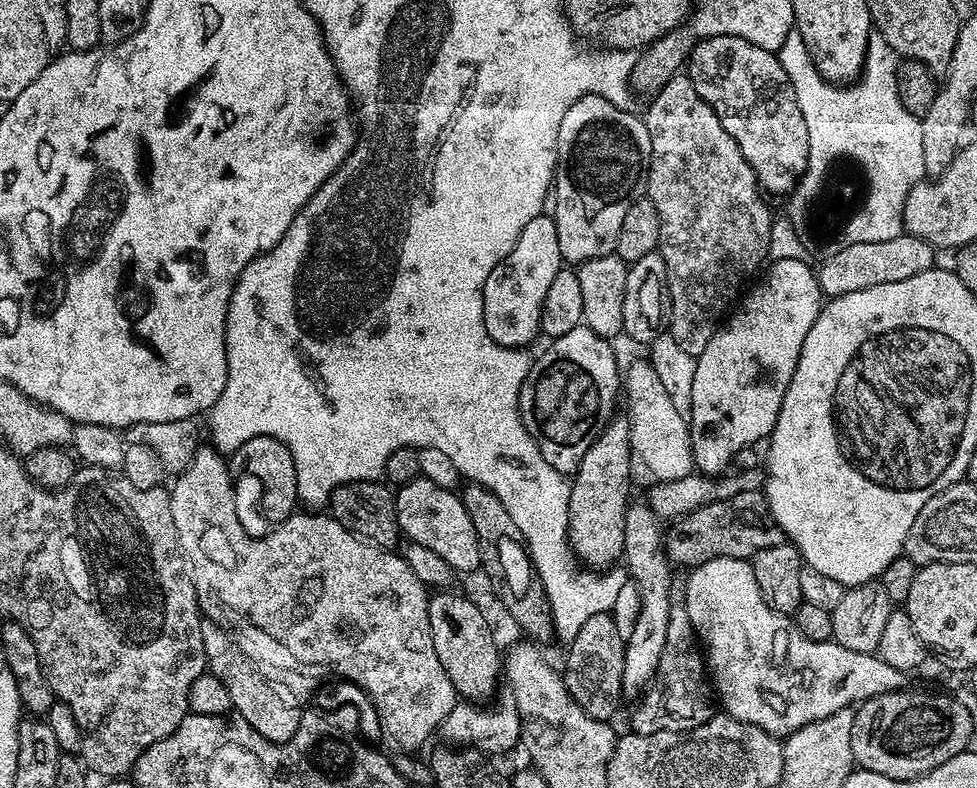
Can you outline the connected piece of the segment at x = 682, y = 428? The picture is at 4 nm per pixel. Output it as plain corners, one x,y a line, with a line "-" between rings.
647,359
636,360
626,368
622,376
622,392
625,397
628,395
626,415
635,459
644,463
645,470
653,476
652,480
663,482
692,474
694,465
687,419
674,410
674,402

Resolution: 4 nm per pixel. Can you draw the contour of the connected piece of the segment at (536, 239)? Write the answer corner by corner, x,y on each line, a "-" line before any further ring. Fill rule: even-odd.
548,214
530,218
522,234
518,234
518,242
514,242
504,261
492,269
482,290
486,334
490,334
498,346
524,350
535,336
541,335
542,302
550,282
554,282
554,274
558,274
561,267
555,219

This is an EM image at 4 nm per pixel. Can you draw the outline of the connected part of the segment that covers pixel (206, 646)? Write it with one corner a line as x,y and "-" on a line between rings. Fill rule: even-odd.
205,619
202,623
202,650
207,671
226,686
235,715
246,718
246,722
250,722
250,726
272,744
291,740
302,715
300,700
291,692
292,688
269,678
263,668
259,668
242,650
242,646
238,646
235,635
213,620

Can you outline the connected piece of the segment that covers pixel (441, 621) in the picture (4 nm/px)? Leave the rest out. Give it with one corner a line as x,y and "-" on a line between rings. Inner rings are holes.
436,590
428,597
428,617
438,662
442,662
442,670
450,677
457,697
468,702
491,701
496,683
502,680
502,652
496,649
483,610
470,597
459,596
456,590

